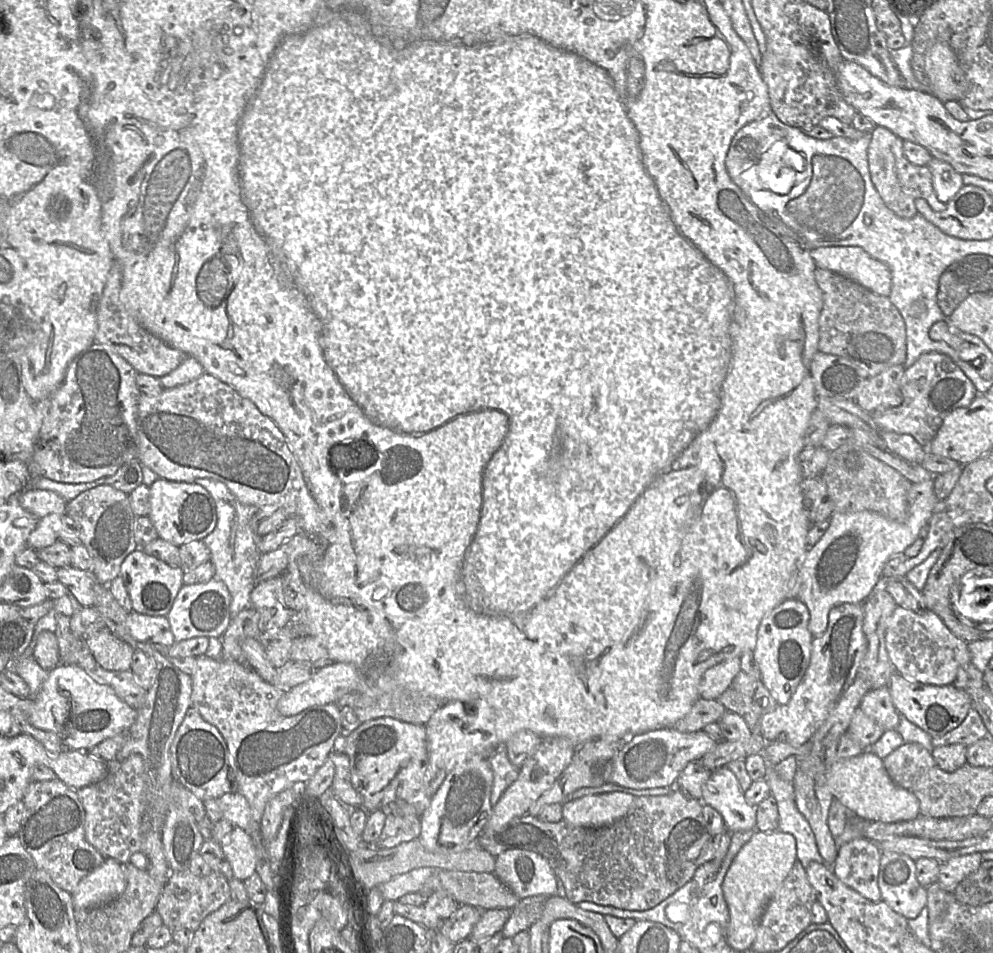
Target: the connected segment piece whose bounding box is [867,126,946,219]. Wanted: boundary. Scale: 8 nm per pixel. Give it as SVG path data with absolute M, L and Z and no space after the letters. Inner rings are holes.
M876 126L871 132L867 151L871 181L884 204L901 218L913 218L918 212L915 200L927 201L932 210L940 212L946 204L940 202L935 194L932 174L927 166L910 163L903 153L903 140L882 126Z

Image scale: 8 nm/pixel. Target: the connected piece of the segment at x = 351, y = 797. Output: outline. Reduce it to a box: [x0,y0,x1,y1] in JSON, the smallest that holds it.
[329,749,362,807]

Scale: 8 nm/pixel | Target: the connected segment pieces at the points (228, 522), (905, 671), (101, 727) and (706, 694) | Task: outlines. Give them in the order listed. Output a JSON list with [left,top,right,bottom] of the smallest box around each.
[[195,478,261,617],[885,606,971,686],[30,664,137,752],[699,657,741,700]]

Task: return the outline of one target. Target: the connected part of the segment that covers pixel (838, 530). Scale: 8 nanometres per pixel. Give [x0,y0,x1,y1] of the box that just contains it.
[789,480,938,638]

